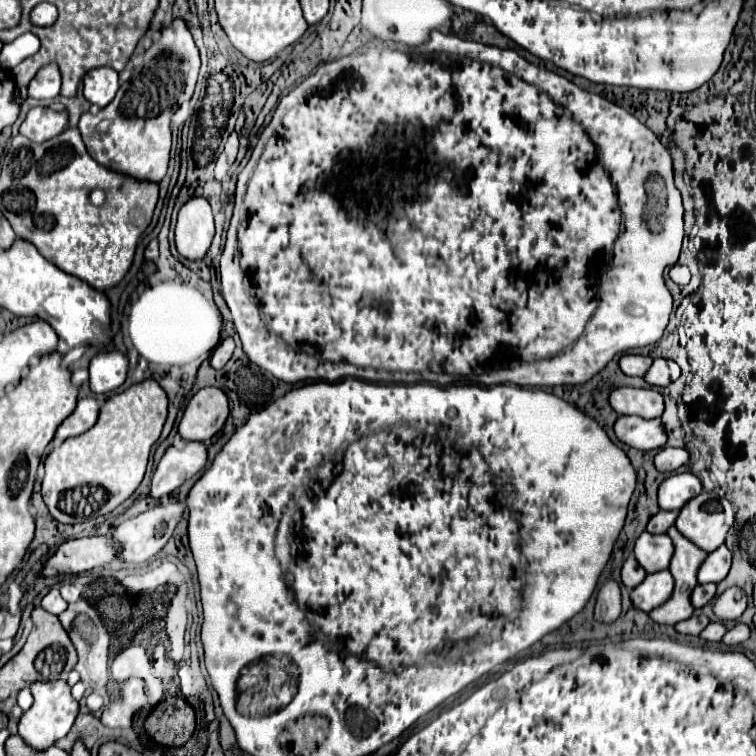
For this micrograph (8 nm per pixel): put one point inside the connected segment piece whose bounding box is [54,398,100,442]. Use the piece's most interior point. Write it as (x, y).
(84, 417)

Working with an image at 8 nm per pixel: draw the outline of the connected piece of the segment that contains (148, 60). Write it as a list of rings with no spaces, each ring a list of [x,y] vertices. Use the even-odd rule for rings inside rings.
[[[174,20],[166,30],[162,30],[160,42],[154,42],[154,46],[146,50],[138,78],[130,78],[122,84],[116,98],[98,114],[82,114],[78,130],[88,154],[112,172],[120,172],[136,180],[160,182],[166,176],[170,160],[170,118],[182,102],[192,98],[198,70],[200,54],[192,34],[182,20]],[[102,120],[110,120],[104,134],[96,130]]]

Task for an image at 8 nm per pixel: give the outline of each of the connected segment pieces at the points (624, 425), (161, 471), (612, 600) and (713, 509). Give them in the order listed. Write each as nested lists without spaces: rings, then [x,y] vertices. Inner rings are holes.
[[[618,416],[614,422],[614,434],[620,442],[636,450],[656,450],[666,446],[666,430],[660,418],[640,418],[640,416]]]
[[[186,442],[184,448],[170,446],[160,460],[152,478],[152,498],[172,494],[188,478],[200,472],[206,464],[206,446],[202,442]]]
[[[608,580],[596,598],[596,610],[594,618],[604,624],[612,624],[620,618],[622,614],[622,598],[620,598],[620,588],[614,580]]]
[[[702,492],[682,506],[674,526],[698,548],[712,552],[724,544],[728,528],[734,524],[732,504],[712,492]]]

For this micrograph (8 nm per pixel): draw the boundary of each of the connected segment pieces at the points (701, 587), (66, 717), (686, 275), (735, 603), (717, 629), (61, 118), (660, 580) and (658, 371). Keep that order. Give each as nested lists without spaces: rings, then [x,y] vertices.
[[[698,584],[692,592],[692,604],[694,608],[702,608],[706,606],[716,594],[716,584]]]
[[[60,676],[58,680],[34,682],[30,686],[30,692],[34,696],[34,704],[30,710],[26,710],[20,716],[18,722],[18,734],[26,744],[30,744],[32,750],[46,750],[46,746],[54,746],[62,736],[68,734],[74,718],[78,716],[78,702],[70,694],[70,686],[66,682],[66,676]]]
[[[674,264],[670,268],[670,278],[676,282],[676,284],[688,284],[690,282],[690,270],[686,266],[680,266],[680,264]]]
[[[728,588],[714,600],[714,614],[720,620],[738,620],[746,610],[746,594],[740,588]]]
[[[710,622],[706,626],[706,630],[700,634],[700,638],[706,640],[706,642],[720,642],[724,632],[726,632],[726,626],[722,622]]]
[[[36,106],[28,112],[20,126],[20,132],[32,142],[46,142],[56,134],[64,132],[68,126],[68,112],[54,112],[44,106]]]
[[[660,570],[660,572],[648,574],[644,582],[632,590],[630,596],[638,610],[650,612],[656,606],[664,604],[668,596],[672,596],[672,590],[674,590],[674,578],[670,570]]]
[[[656,358],[654,364],[650,366],[650,370],[644,374],[644,380],[650,386],[668,386],[670,382],[674,382],[680,376],[680,368],[676,362],[666,360],[666,358]]]

